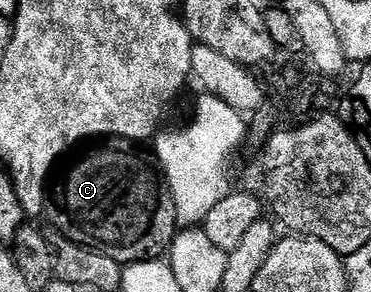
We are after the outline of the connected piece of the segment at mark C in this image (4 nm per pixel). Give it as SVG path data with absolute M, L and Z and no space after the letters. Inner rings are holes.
M132 144L112 145L116 146L96 146L84 155L73 153L67 159L68 167L60 175L55 175L56 183L54 178L46 190L46 206L50 214L52 210L51 225L76 245L98 248L99 253L110 256L110 260L115 262L151 262L159 259L171 247L178 233L176 202L172 199L175 198L174 192L169 188L168 179L164 177L155 157L147 158Z

